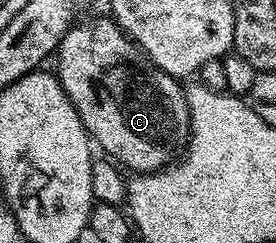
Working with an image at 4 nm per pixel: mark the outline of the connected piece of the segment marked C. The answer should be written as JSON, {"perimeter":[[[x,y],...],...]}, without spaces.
{"perimeter":[[[111,17],[105,19],[88,19],[77,22],[68,32],[62,37],[60,46],[56,49],[54,56],[54,74],[59,79],[62,89],[66,89],[66,97],[70,97],[70,101],[74,105],[74,109],[78,109],[78,117],[82,121],[82,125],[88,131],[89,136],[94,140],[95,146],[100,147],[108,159],[115,161],[121,168],[127,169],[132,173],[151,173],[154,171],[163,171],[165,167],[169,166],[177,158],[178,152],[187,144],[188,136],[190,134],[190,109],[188,108],[188,97],[185,88],[180,88],[181,80],[174,75],[168,75],[162,69],[158,69],[151,61],[148,60],[147,55],[140,50],[129,35],[116,24],[116,20]]]}

